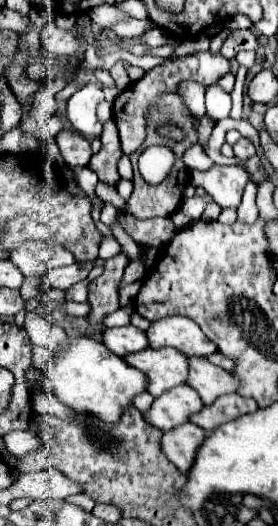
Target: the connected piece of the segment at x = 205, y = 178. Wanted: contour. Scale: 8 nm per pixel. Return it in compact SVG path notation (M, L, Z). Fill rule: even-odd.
M213 165L209 171L191 171L189 183L203 187L221 209L241 205L241 195L245 185L251 181L251 175L243 167L223 167Z

